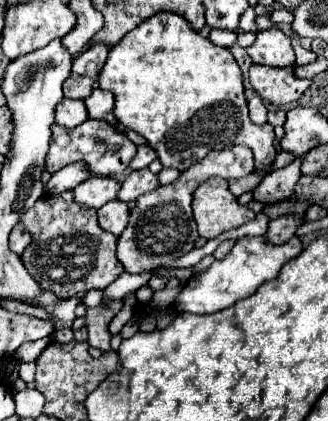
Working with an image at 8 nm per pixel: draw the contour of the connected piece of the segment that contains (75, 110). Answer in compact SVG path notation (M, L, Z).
M64 98L56 106L56 122L62 124L64 128L74 128L86 120L88 120L88 112L86 112L86 104L82 100Z

